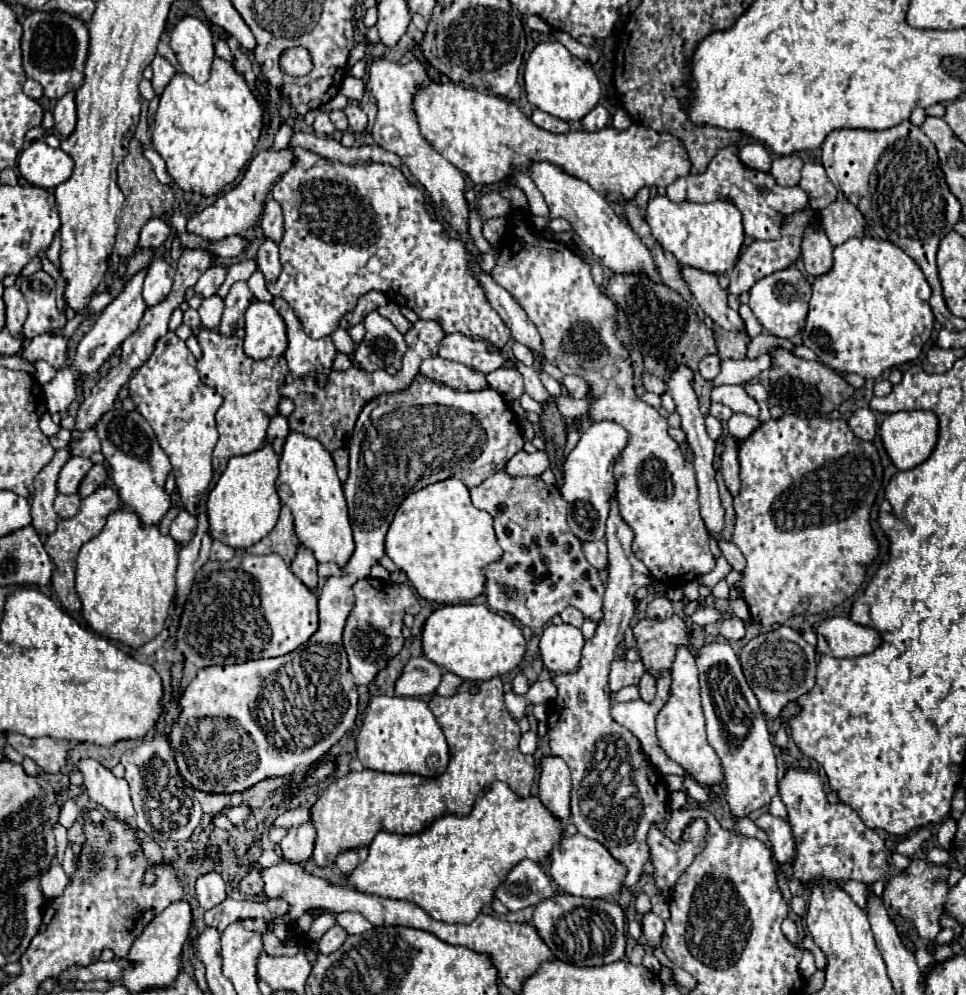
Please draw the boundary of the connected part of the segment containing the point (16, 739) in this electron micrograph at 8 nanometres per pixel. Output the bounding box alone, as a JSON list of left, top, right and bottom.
[8,734,68,774]

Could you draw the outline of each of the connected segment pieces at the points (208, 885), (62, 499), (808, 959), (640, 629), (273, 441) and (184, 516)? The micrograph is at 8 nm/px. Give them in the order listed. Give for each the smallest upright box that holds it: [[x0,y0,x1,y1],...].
[[196,872,226,910],[54,494,80,518],[800,950,818,978],[634,616,690,676],[266,414,290,456],[170,508,198,544]]

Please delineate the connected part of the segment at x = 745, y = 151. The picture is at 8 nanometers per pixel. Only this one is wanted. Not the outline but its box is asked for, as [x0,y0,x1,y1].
[738,142,770,172]

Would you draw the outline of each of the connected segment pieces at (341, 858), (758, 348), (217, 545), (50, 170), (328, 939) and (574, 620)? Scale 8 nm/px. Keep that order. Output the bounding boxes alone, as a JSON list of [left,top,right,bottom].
[[334,848,368,874],[746,333,794,359],[210,540,236,562],[18,142,72,188],[318,926,348,954],[560,606,584,628]]

